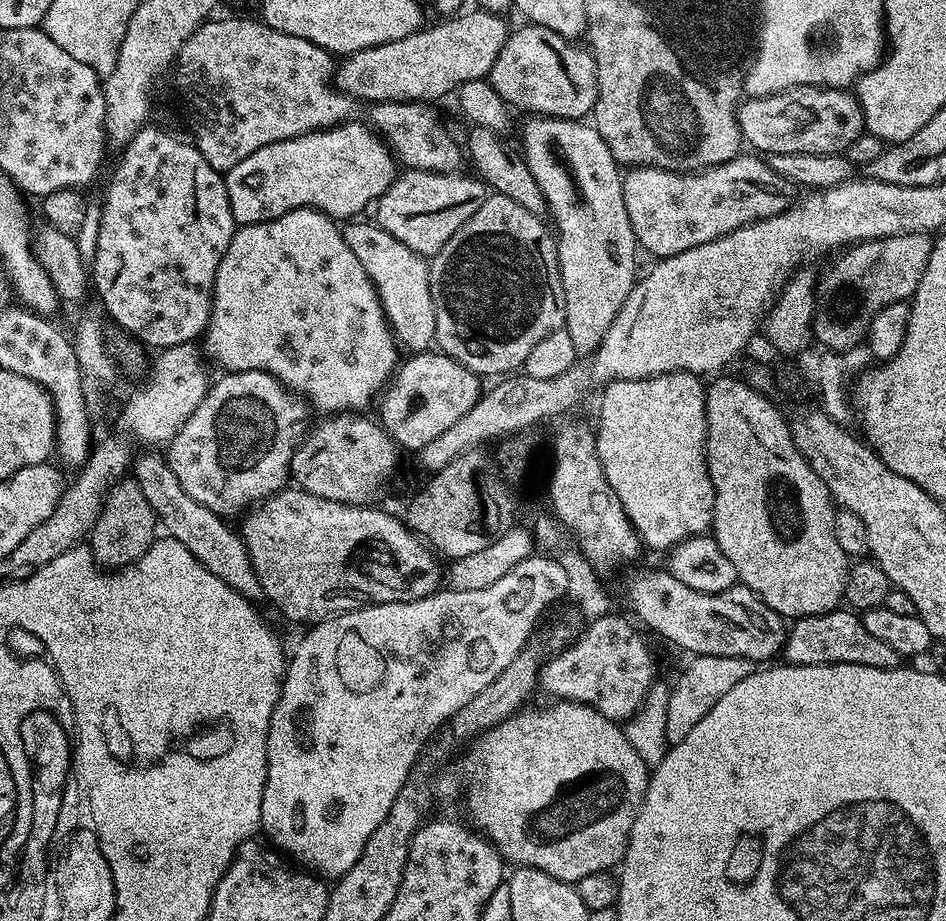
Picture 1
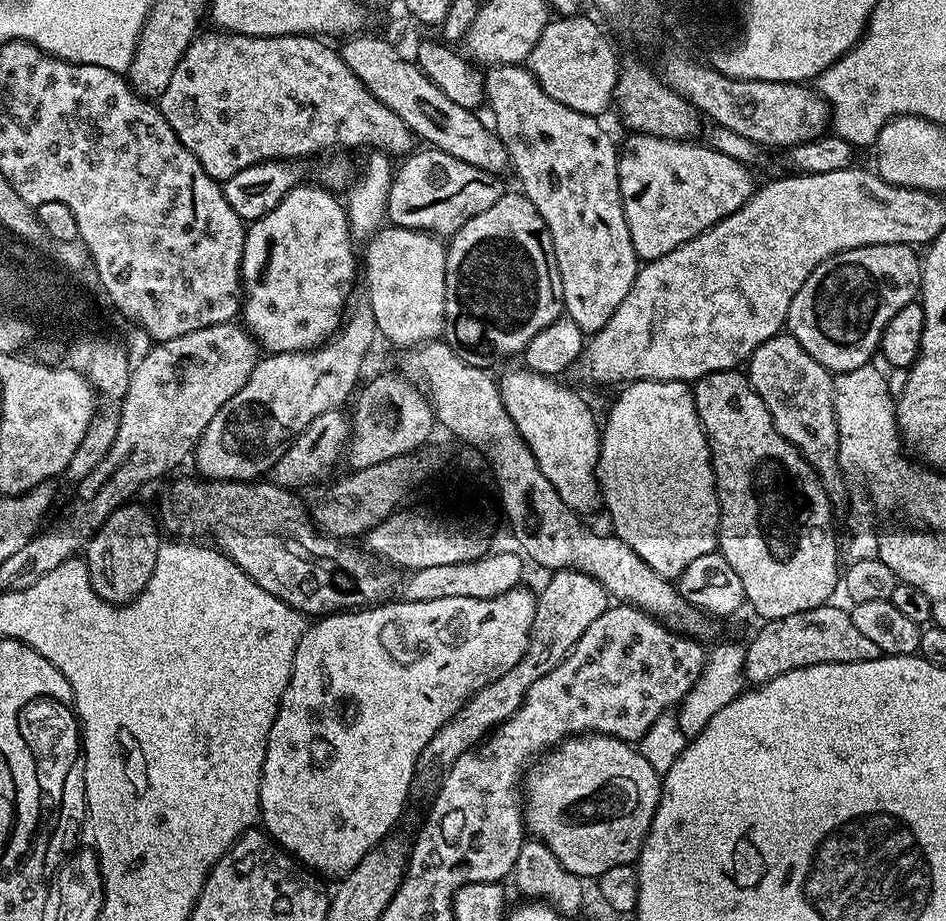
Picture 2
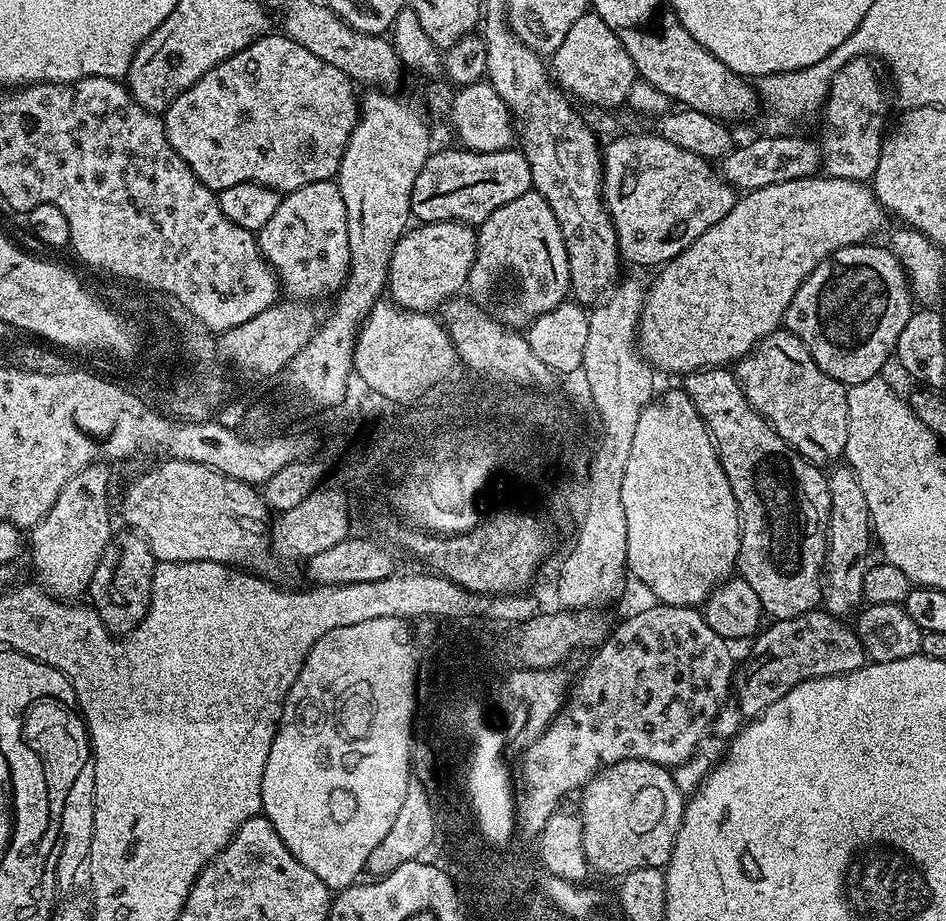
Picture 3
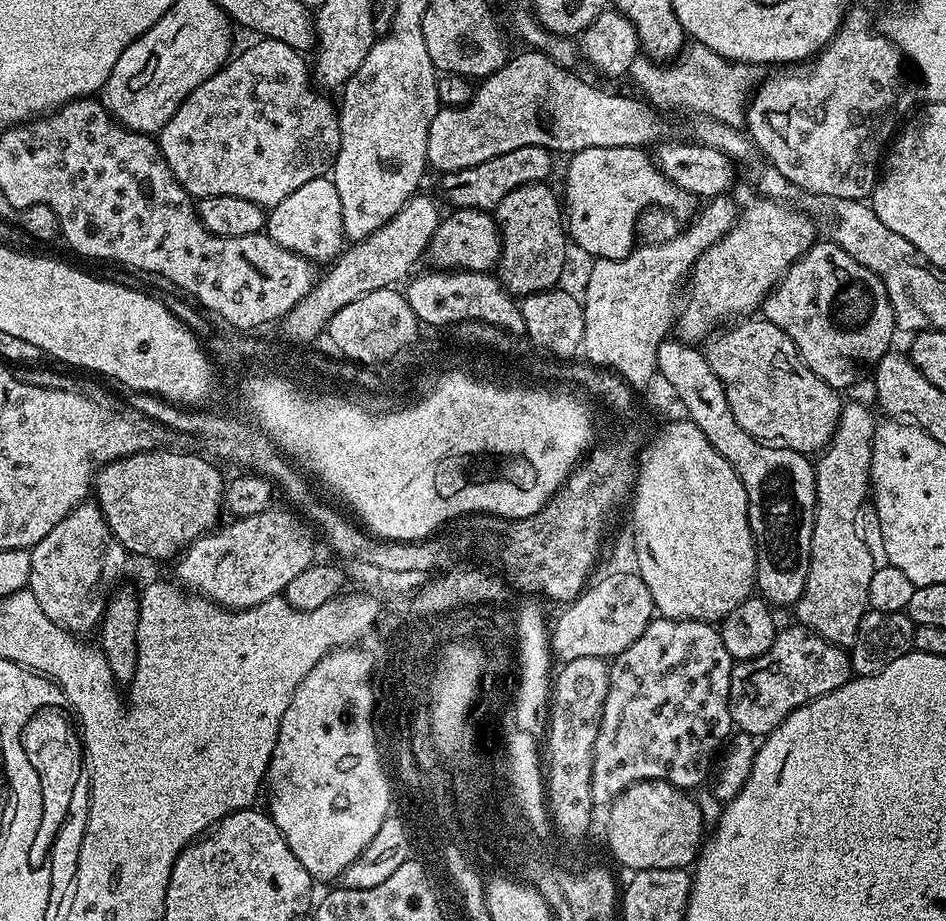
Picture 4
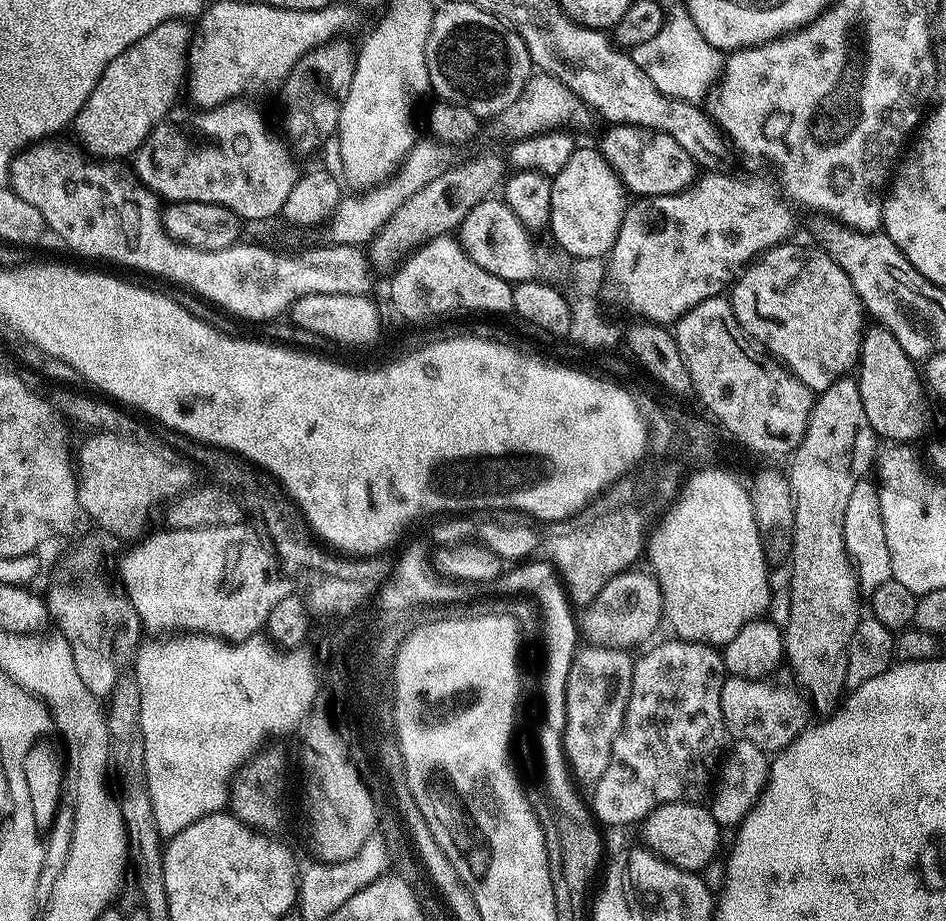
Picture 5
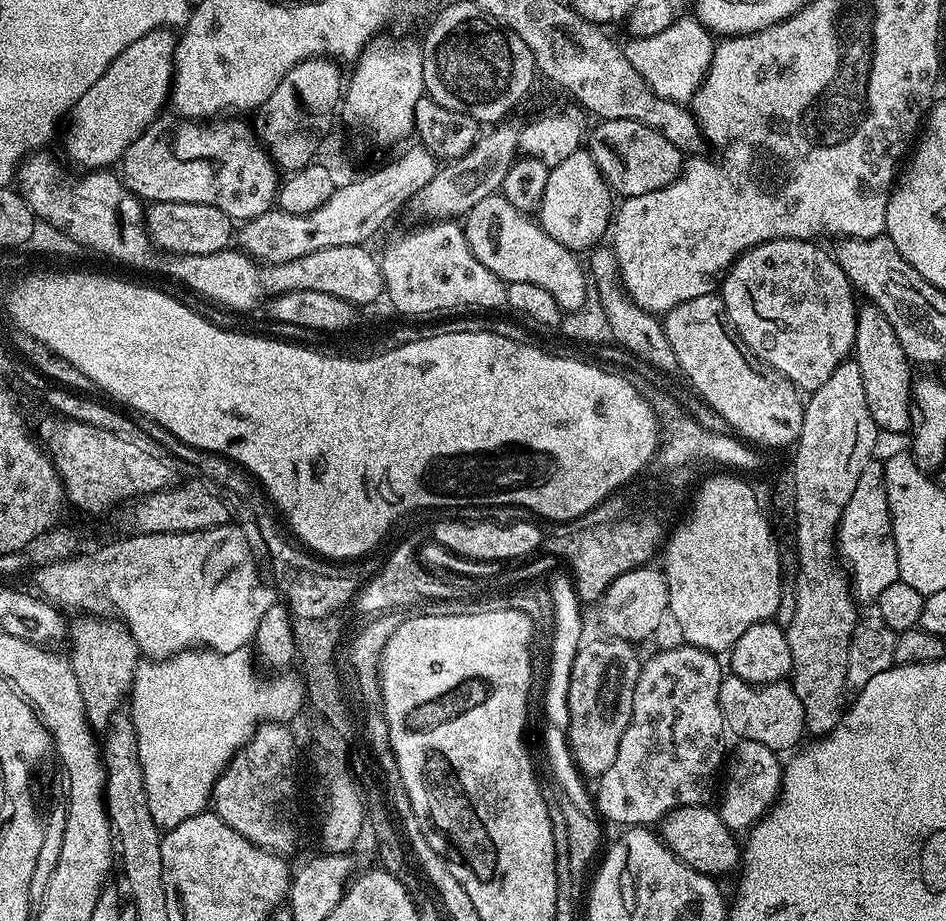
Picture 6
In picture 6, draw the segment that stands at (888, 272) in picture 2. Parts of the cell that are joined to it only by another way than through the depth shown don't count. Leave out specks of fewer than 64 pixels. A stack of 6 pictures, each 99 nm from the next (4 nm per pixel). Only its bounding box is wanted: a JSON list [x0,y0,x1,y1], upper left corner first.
[718,240,856,394]

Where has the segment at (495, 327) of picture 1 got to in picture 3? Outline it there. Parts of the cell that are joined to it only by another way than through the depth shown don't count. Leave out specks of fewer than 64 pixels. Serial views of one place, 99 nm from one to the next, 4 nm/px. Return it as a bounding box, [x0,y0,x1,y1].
[466,191,570,329]

